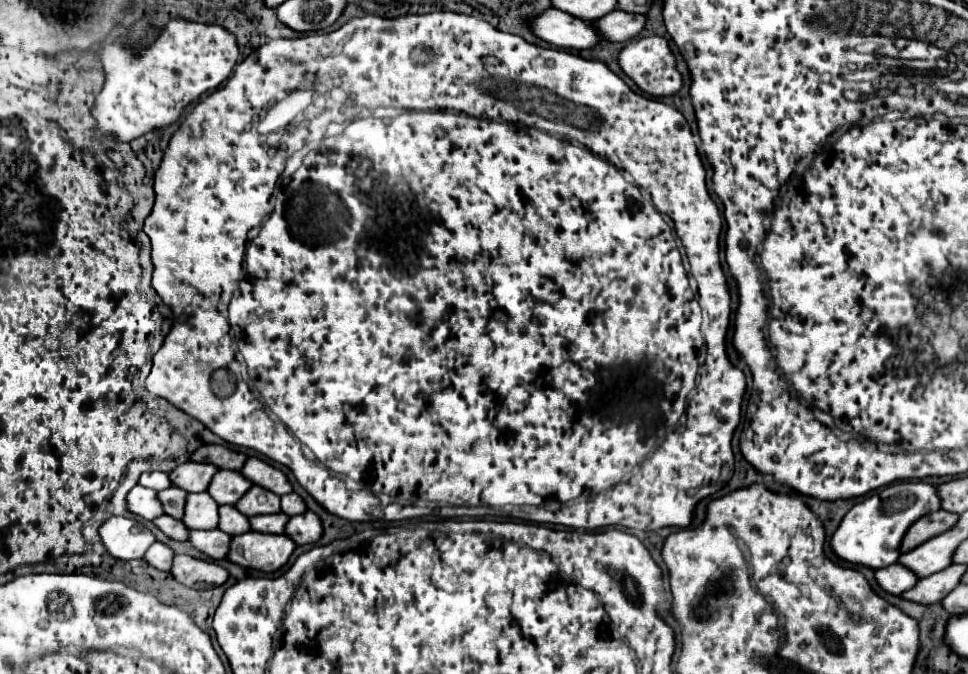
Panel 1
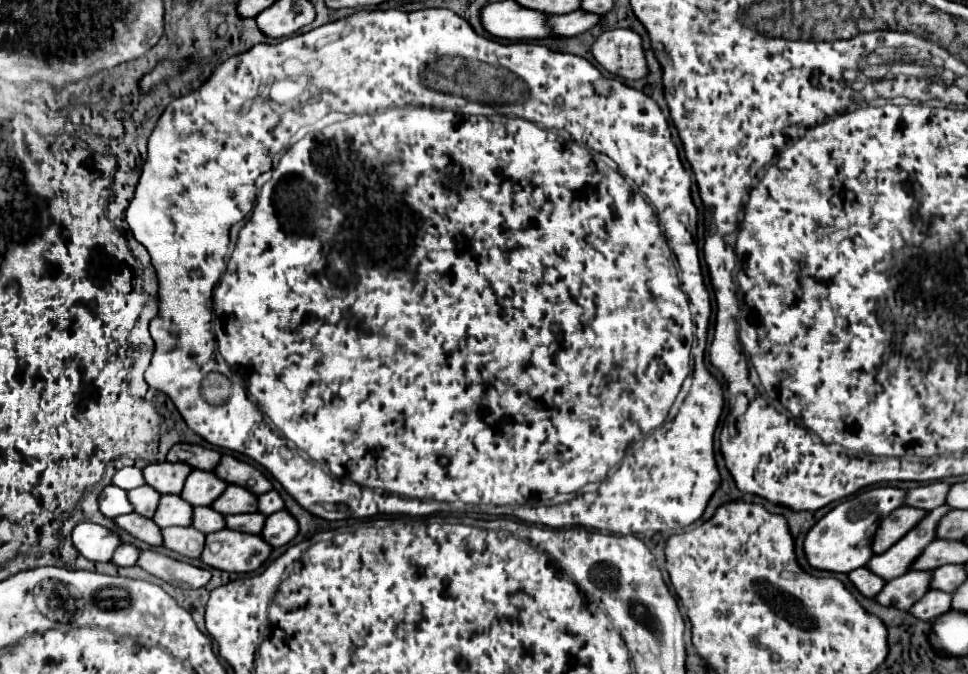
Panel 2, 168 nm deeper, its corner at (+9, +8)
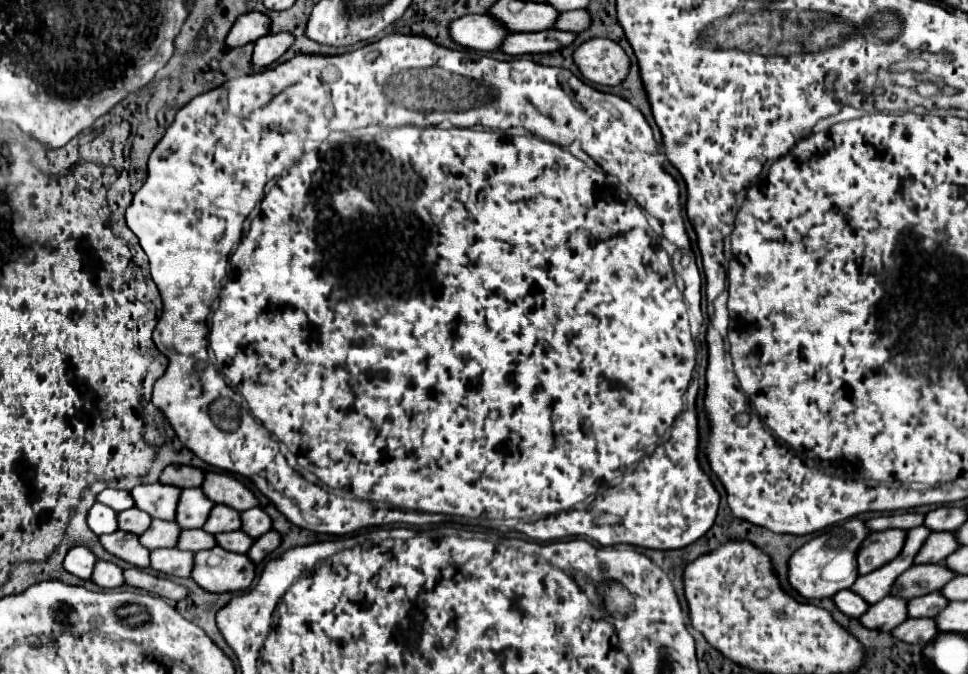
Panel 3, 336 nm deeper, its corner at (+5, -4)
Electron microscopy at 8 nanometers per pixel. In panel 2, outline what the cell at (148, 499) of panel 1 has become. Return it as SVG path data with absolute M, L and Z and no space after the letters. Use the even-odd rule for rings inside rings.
M112 484L106 486L98 496L98 508L106 518L116 518L120 514L130 514L130 502L126 500L126 492L120 488L114 488Z

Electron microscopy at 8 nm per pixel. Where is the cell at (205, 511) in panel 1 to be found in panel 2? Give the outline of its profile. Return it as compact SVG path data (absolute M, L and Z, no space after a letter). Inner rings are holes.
M162 496L160 504L152 516L158 528L168 528L168 526L188 526L192 516L190 504L184 504L180 496Z

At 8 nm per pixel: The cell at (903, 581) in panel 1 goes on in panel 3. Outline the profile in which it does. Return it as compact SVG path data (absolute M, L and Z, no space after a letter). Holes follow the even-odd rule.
M842 590L842 592L838 592L838 594L834 596L834 602L836 602L836 606L838 606L844 614L848 614L848 616L852 616L852 618L860 618L860 616L870 608L870 604L868 604L862 596L854 594L852 590Z

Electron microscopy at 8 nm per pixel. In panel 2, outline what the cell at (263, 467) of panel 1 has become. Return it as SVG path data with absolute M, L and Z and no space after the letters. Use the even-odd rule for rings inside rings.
M224 454L220 458L218 466L214 468L214 474L228 484L236 484L236 486L242 486L242 488L254 492L256 496L272 490L272 484L260 470L256 470L254 466L250 466L242 460L236 460L234 456L228 456L228 454Z

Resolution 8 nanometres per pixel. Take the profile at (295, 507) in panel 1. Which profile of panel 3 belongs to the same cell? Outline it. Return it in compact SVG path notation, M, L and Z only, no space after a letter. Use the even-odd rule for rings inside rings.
M256 506L242 512L242 530L252 538L260 538L268 530L272 530L272 520L260 506Z

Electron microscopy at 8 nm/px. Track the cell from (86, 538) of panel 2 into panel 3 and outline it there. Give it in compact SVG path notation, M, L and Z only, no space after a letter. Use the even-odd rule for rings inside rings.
M78 546L78 548L68 550L68 554L64 558L64 568L70 574L86 580L86 578L92 576L92 570L94 570L96 562L98 562L98 556L94 552L90 552L90 548Z

